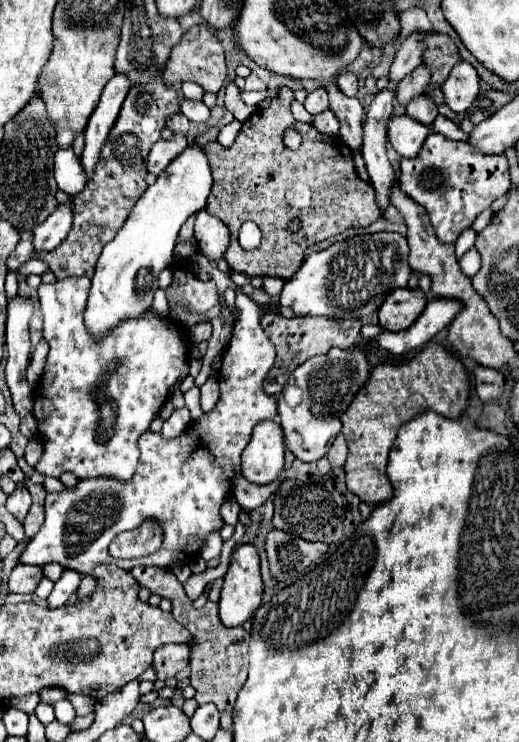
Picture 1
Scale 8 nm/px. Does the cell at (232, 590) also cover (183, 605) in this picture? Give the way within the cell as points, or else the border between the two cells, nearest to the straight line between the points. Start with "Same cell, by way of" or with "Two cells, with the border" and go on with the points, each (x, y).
Two cells, with the border (218, 603), (219, 618), (225, 626), (243, 627)

